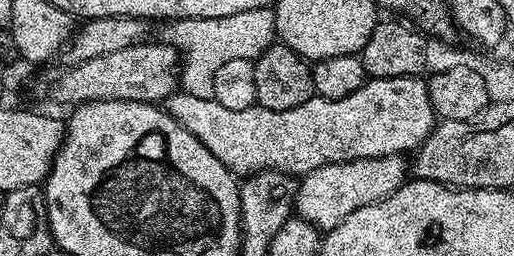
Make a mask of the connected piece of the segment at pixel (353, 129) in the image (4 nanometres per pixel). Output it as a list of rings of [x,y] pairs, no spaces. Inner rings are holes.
[[[420,76],[372,78],[366,80],[365,85],[359,87],[359,91],[355,91],[343,99],[336,101],[335,99],[314,95],[311,99],[307,99],[307,103],[299,103],[299,107],[291,107],[291,111],[271,111],[270,109],[264,109],[259,104],[251,105],[246,110],[231,111],[230,108],[223,107],[222,103],[215,101],[213,97],[199,99],[199,95],[191,95],[184,91],[178,91],[166,97],[163,102],[163,108],[183,127],[187,127],[187,131],[191,131],[191,135],[195,135],[195,139],[199,139],[199,143],[203,143],[203,147],[207,147],[207,151],[211,151],[211,155],[215,155],[215,159],[219,159],[219,163],[226,165],[235,175],[262,173],[264,169],[274,169],[280,173],[304,175],[331,163],[343,163],[344,161],[354,161],[355,159],[375,159],[376,157],[386,157],[387,155],[409,155],[422,145],[435,124],[435,114],[431,105],[431,99],[428,98],[428,87]]]

